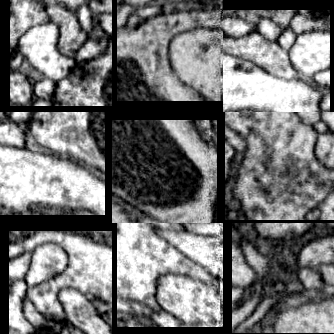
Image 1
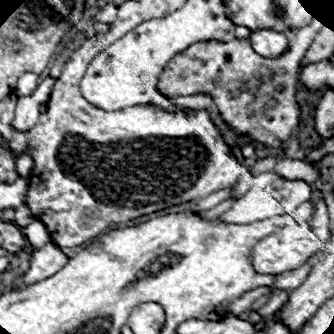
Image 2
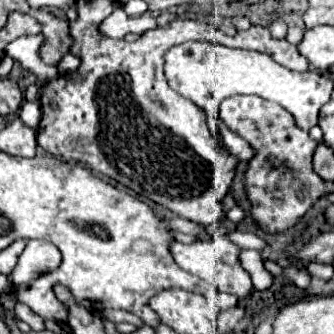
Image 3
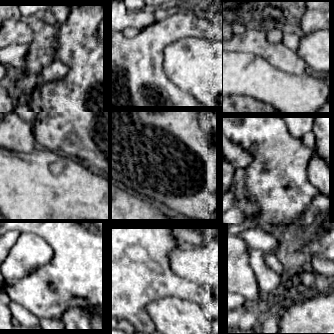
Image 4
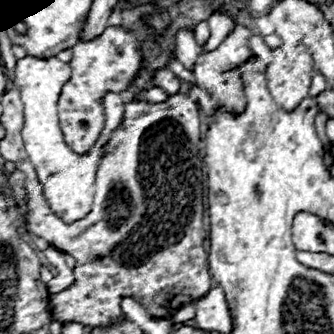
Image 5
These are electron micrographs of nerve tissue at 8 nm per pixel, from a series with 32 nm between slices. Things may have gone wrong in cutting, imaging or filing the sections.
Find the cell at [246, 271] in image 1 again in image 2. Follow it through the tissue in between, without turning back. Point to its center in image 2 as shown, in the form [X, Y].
[270, 195]

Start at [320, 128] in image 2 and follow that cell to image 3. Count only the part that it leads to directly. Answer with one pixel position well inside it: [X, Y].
[323, 249]

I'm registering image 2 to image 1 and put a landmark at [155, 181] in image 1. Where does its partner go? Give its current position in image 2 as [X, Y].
[167, 175]

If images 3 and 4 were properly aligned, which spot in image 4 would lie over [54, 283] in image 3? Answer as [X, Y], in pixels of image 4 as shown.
[44, 277]

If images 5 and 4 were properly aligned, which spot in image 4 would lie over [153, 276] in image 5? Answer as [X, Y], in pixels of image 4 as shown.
[70, 107]

